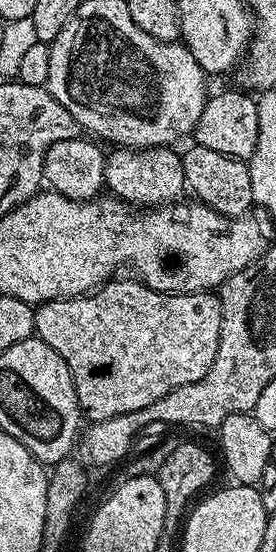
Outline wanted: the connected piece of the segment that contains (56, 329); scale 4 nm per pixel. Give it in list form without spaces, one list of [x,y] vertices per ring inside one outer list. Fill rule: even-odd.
[[[111,278],[97,290],[84,296],[73,296],[71,300],[53,300],[47,304],[37,305],[34,313],[34,331],[37,339],[52,346],[52,350],[56,350],[56,354],[60,354],[60,358],[64,358],[64,362],[68,362],[68,370],[72,374],[72,382],[76,386],[76,398],[81,415],[85,419],[87,416],[87,421],[90,422],[116,418],[116,414],[128,414],[132,410],[144,410],[144,406],[152,406],[152,402],[164,398],[164,394],[176,390],[176,386],[188,386],[188,382],[200,382],[200,378],[204,378],[204,374],[208,374],[208,366],[212,366],[220,342],[222,301],[213,291],[171,294],[152,290],[137,278],[118,279],[122,278]]]

